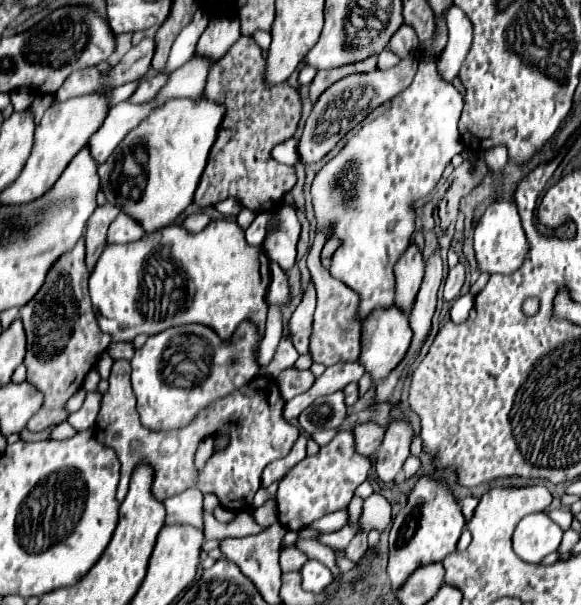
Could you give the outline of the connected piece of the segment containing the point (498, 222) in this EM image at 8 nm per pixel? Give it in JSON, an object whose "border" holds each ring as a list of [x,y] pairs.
{"border":[[[494,200],[479,219],[475,227],[475,255],[481,273],[513,273],[523,263],[527,253],[527,239],[521,229],[519,213],[515,202],[507,200]]]}

